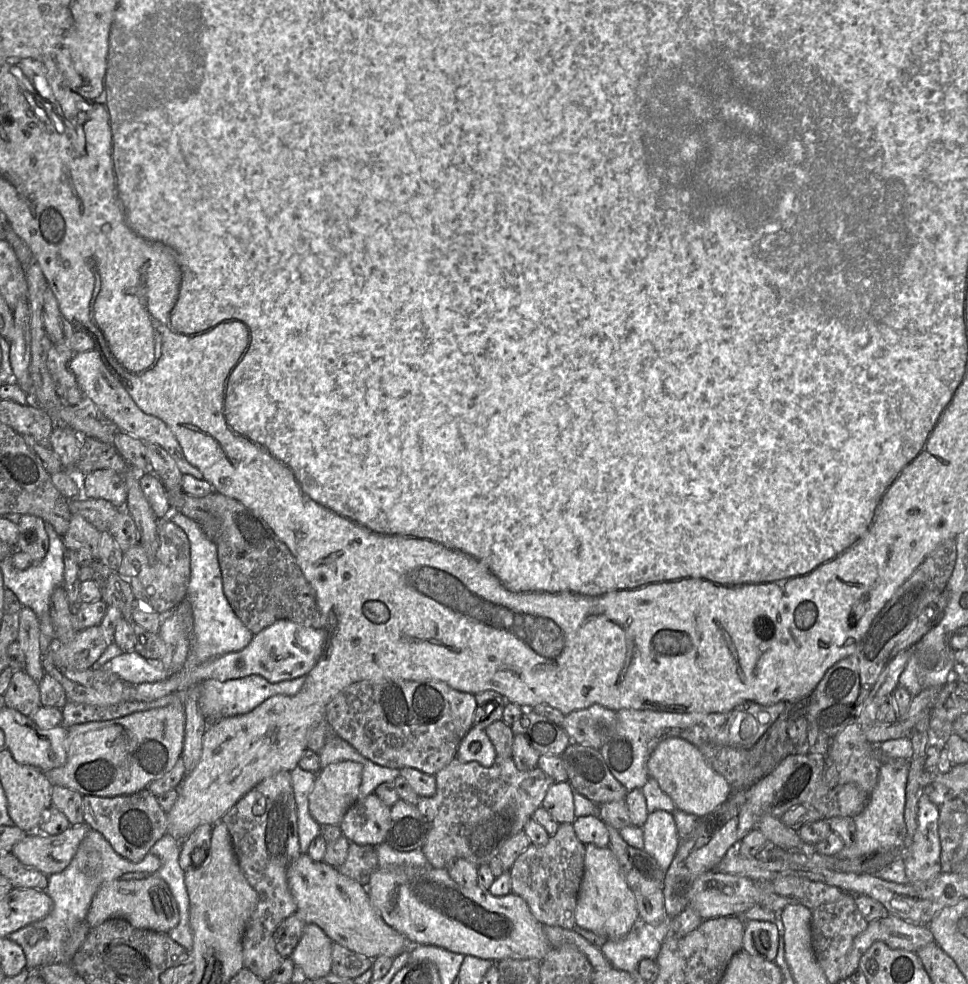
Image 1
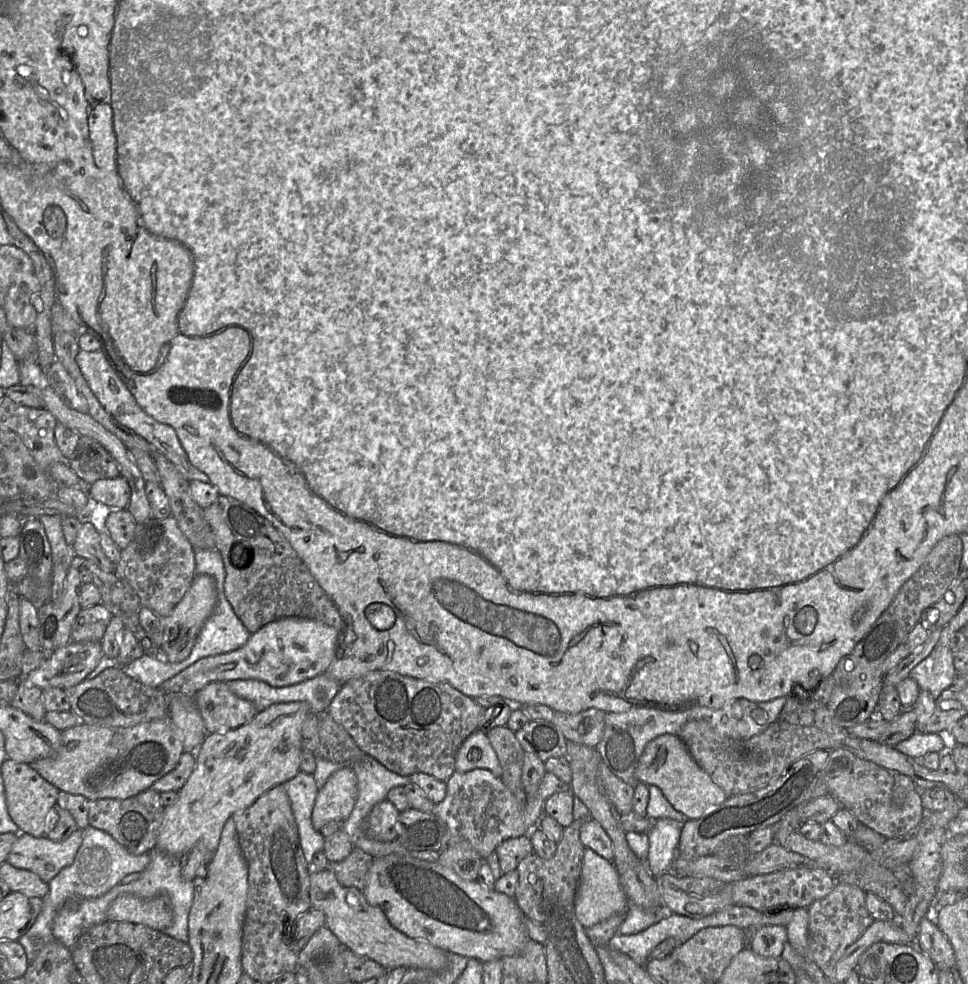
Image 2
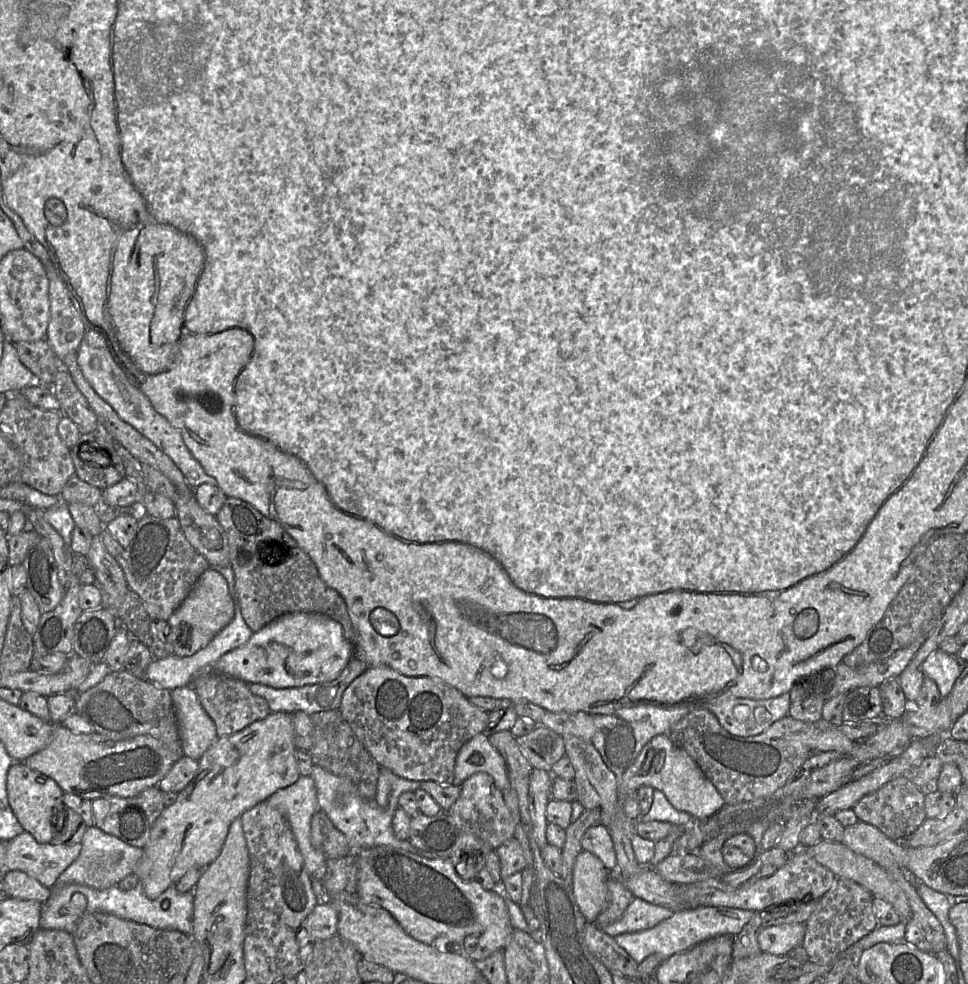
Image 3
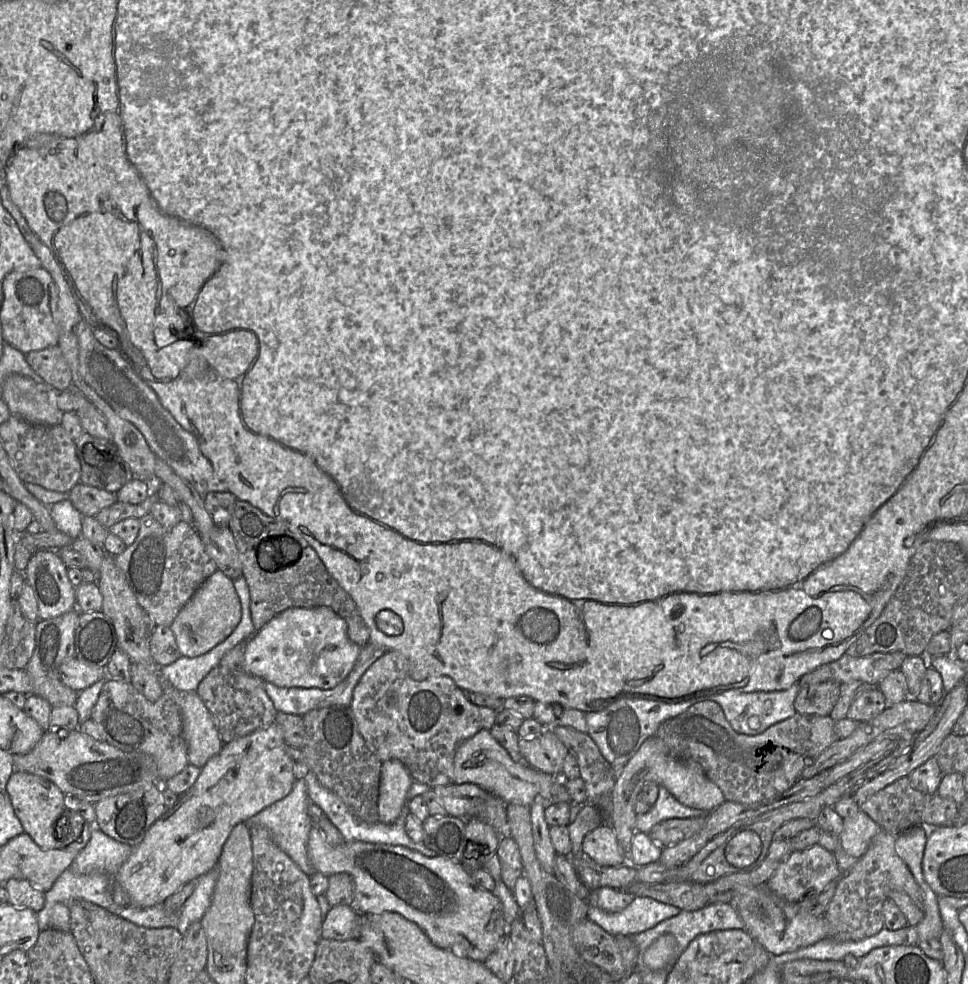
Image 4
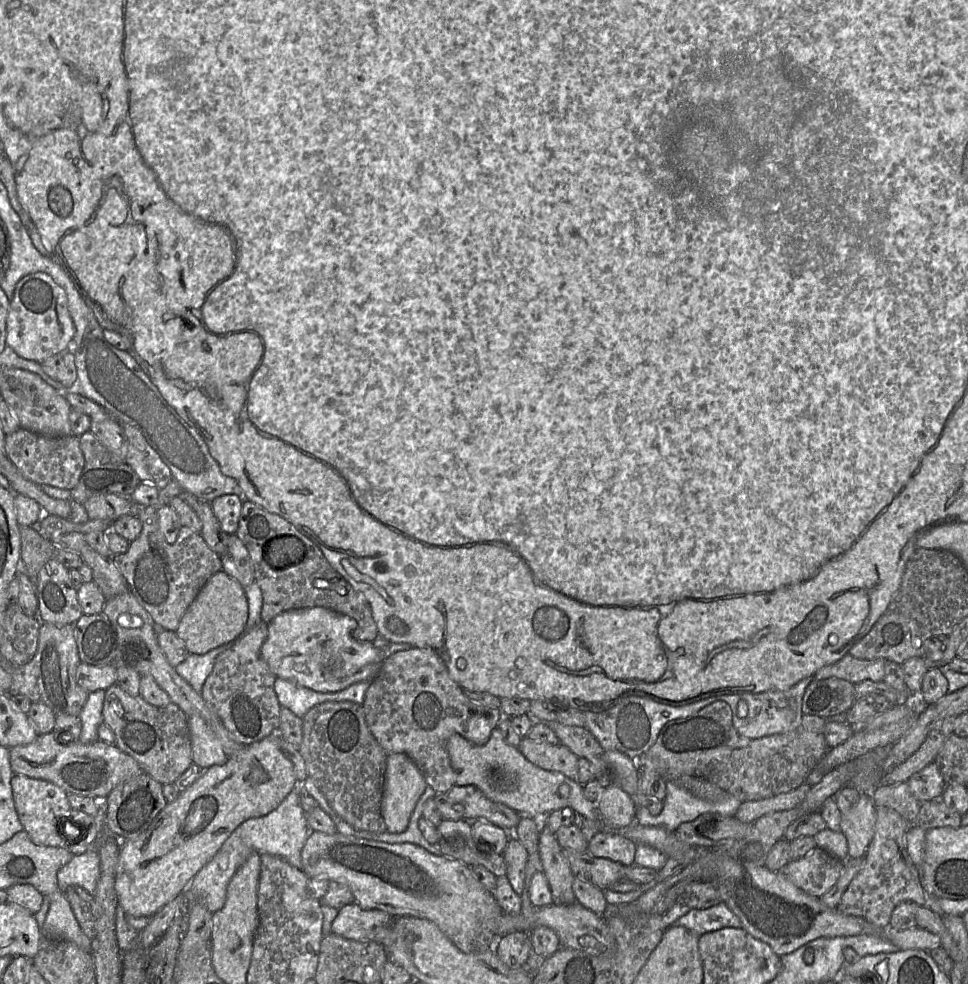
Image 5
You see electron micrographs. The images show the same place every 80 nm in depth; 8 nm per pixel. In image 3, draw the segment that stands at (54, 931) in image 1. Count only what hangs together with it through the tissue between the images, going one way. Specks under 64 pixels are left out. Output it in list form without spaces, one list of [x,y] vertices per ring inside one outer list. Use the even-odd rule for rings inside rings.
[[[94,825],[87,827],[81,844],[77,859],[61,873],[55,887],[80,884],[98,890],[107,889],[133,874],[143,856],[143,849],[128,845]]]

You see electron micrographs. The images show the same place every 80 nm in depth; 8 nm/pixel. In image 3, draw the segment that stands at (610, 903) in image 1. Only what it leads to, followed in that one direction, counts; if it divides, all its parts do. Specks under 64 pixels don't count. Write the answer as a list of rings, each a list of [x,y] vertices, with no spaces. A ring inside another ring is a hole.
[[[588,851],[577,855],[573,867],[573,894],[588,923],[596,921],[605,907],[610,872],[602,861]]]

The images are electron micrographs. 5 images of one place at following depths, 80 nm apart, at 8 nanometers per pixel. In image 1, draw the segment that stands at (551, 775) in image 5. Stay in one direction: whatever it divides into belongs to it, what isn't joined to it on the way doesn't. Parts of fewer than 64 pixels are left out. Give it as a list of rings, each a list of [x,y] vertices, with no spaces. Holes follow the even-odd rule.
[[[472,727],[459,744],[456,758],[462,762],[477,762],[483,767],[491,767],[496,759],[496,751],[484,729]]]

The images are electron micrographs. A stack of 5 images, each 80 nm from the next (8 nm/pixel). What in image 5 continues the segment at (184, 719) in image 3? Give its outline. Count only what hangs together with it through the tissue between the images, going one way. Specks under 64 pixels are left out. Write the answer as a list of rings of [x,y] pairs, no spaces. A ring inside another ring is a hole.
[[[190,715],[188,724],[193,763],[203,770],[214,765],[225,764],[228,756],[205,720],[199,715]]]

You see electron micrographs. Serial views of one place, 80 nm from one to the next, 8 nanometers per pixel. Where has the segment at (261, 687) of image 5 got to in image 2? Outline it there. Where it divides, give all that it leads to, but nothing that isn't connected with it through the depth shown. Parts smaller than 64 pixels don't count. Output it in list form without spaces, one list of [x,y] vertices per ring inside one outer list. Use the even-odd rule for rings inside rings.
[[[225,682],[206,685],[196,693],[195,704],[208,734],[236,729],[259,712],[252,702],[234,694]]]

